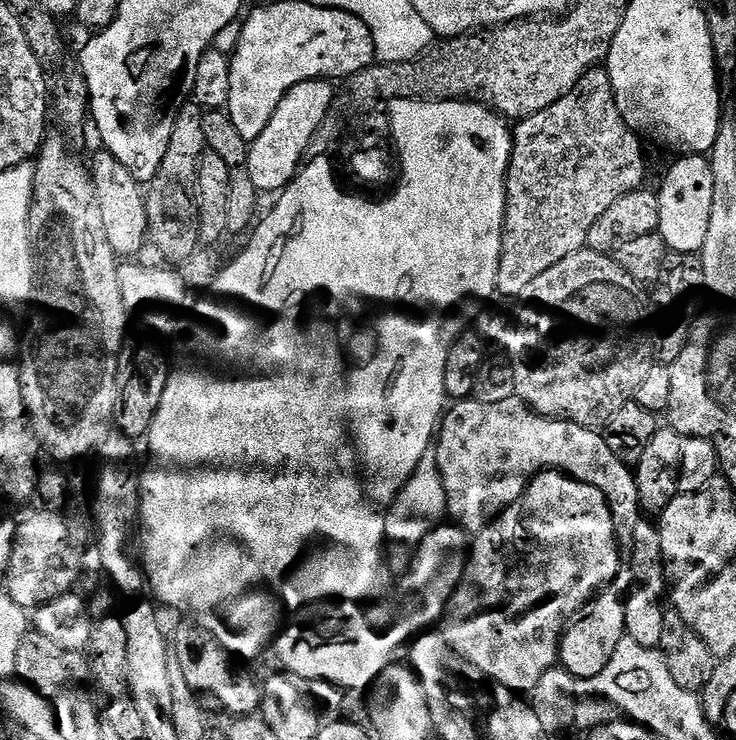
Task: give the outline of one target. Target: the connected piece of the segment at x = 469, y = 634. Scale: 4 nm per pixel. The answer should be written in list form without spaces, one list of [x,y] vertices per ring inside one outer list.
[[[559,470],[540,472],[528,483],[528,489],[522,494],[520,501],[511,504],[501,516],[488,523],[471,541],[468,565],[464,568],[462,582],[456,587],[447,608],[444,609],[442,635],[456,651],[457,656],[473,664],[492,684],[500,684],[517,694],[531,693],[532,688],[538,686],[538,678],[542,678],[542,674],[546,674],[551,668],[557,667],[560,658],[560,640],[564,637],[564,629],[571,621],[577,619],[609,584],[616,581],[616,575],[622,567],[620,555],[622,555],[622,549],[620,541],[616,538],[614,518],[608,499],[602,494],[602,490],[576,480],[573,476],[567,476]]]

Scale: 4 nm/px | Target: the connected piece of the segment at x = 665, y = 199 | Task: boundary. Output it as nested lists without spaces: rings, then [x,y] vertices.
[[[684,154],[668,168],[658,187],[660,198],[660,236],[674,252],[699,253],[710,231],[710,209],[714,207],[714,170],[704,154]]]

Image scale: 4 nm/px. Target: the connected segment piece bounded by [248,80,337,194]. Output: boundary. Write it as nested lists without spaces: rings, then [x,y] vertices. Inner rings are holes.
[[[307,80],[298,82],[278,102],[274,118],[266,122],[266,130],[248,145],[248,169],[250,182],[254,182],[257,193],[272,192],[279,194],[295,178],[309,155],[308,147],[317,139],[318,126],[326,118],[330,106],[336,100],[337,89],[330,80]]]

